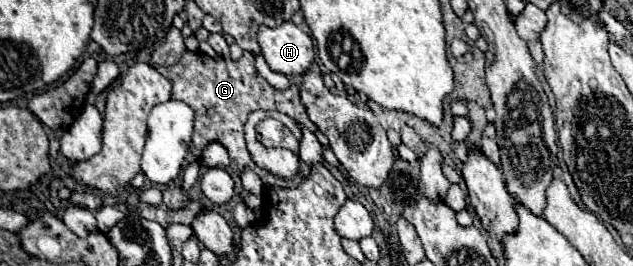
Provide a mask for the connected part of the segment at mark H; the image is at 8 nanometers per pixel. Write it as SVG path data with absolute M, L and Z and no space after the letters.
M283 22L275 28L259 26L257 40L273 72L303 74L313 64L313 40L293 22Z

